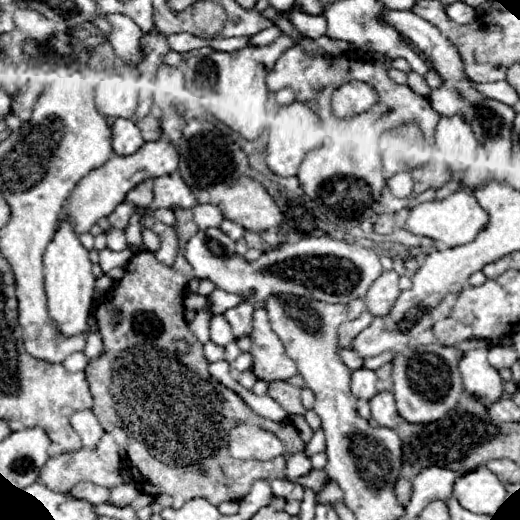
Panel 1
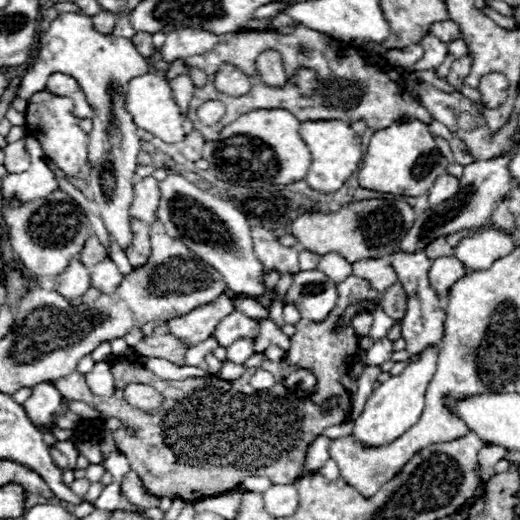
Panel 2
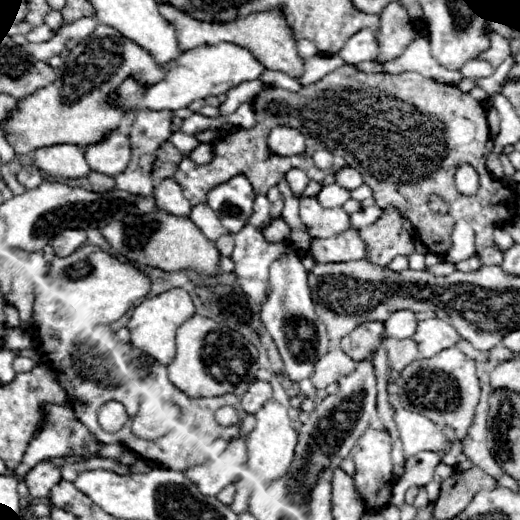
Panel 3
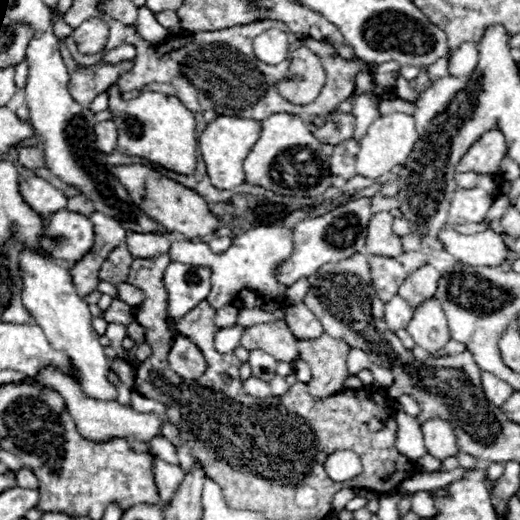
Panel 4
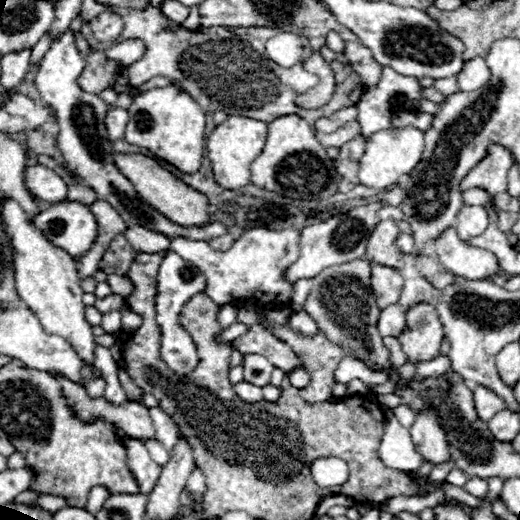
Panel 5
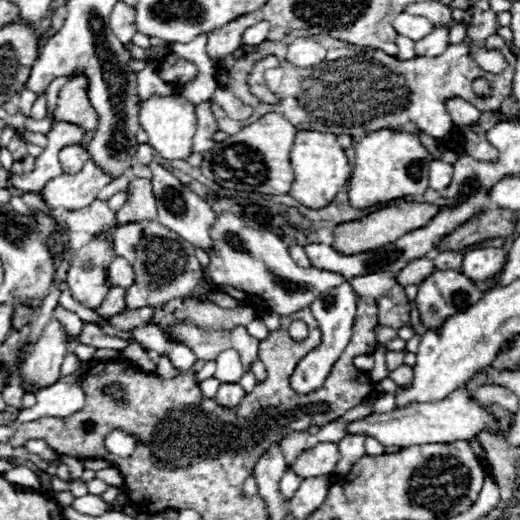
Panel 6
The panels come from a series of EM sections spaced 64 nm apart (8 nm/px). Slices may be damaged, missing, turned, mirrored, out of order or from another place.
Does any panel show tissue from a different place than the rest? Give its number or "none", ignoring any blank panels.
none

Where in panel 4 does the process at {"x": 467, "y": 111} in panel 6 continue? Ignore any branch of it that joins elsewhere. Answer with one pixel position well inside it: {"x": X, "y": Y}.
{"x": 123, "y": 52}

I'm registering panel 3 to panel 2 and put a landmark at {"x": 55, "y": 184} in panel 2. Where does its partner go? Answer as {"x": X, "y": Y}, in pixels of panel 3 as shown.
{"x": 405, "y": 423}

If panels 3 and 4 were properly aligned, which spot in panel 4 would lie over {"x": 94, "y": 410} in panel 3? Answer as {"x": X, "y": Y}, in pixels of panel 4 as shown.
{"x": 256, "y": 37}

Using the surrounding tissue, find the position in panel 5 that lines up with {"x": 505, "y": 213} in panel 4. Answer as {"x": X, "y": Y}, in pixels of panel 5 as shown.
{"x": 508, "y": 230}

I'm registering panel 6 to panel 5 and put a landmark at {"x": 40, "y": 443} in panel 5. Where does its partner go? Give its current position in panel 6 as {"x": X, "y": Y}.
{"x": 410, "y": 510}

